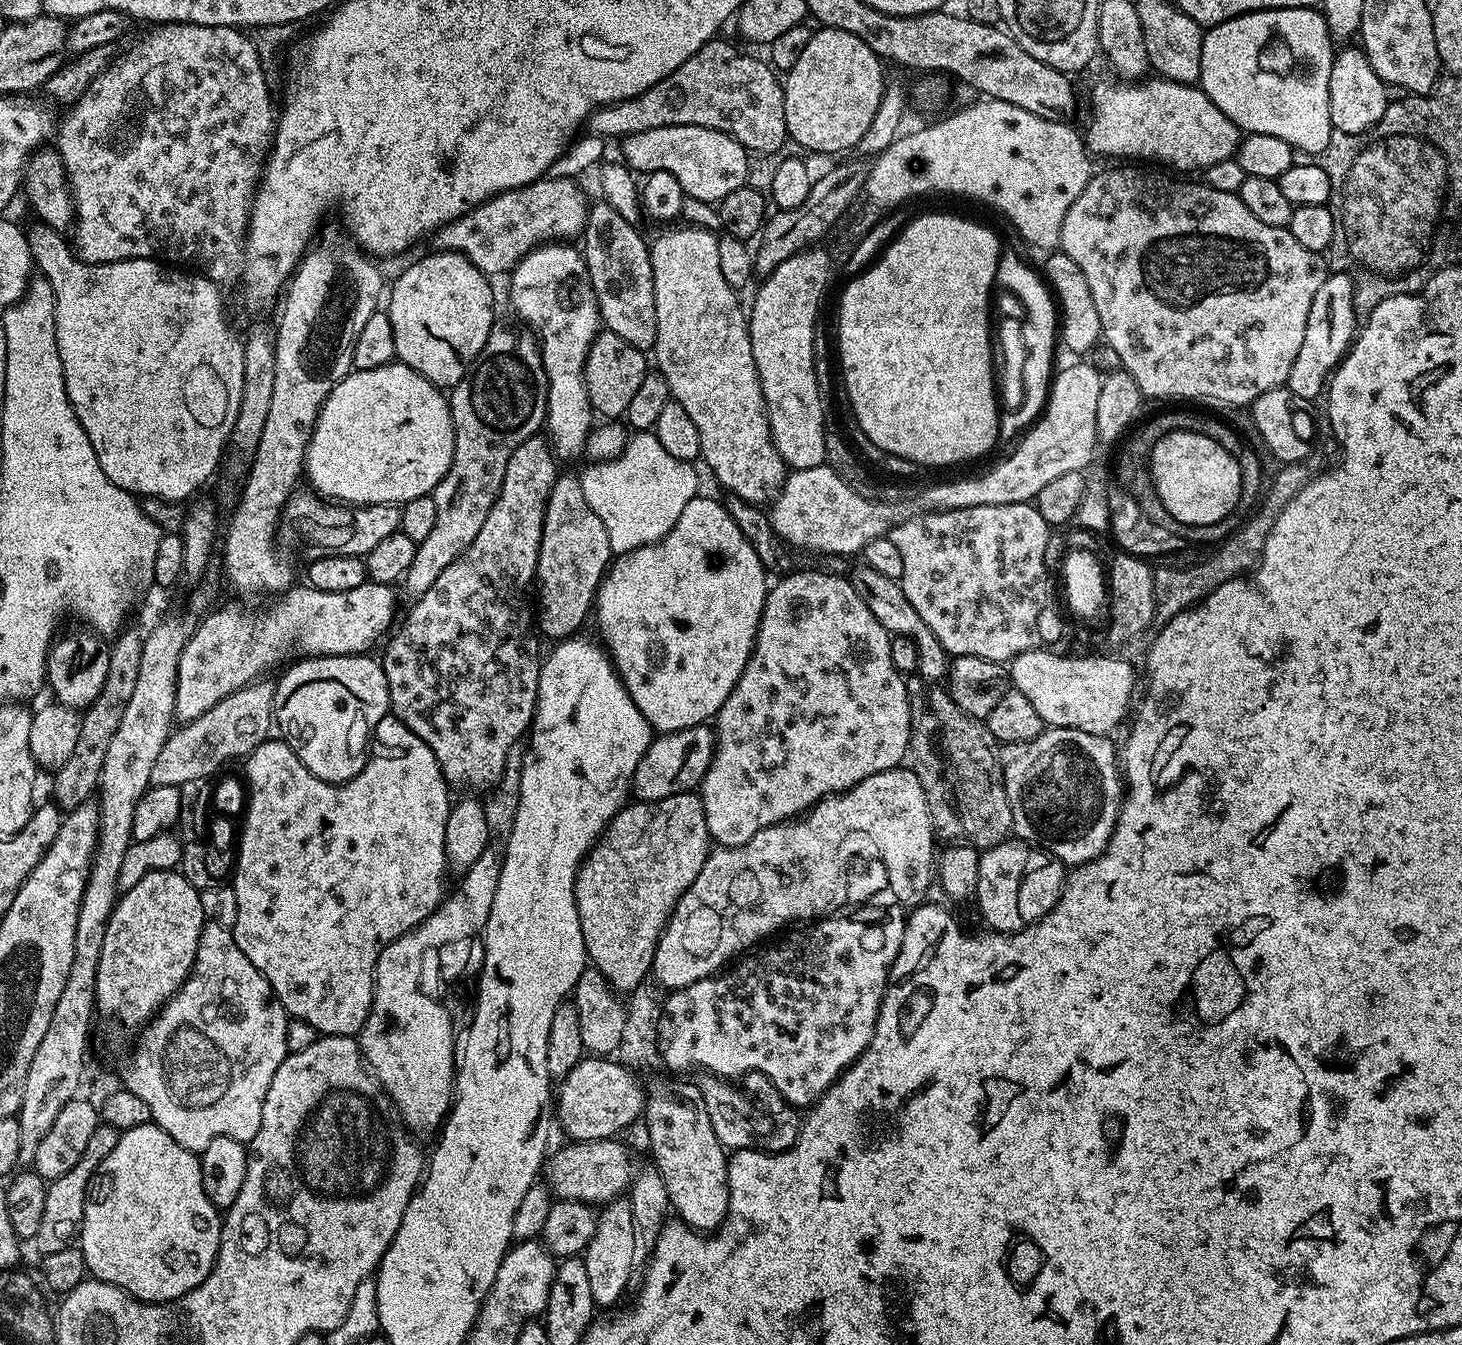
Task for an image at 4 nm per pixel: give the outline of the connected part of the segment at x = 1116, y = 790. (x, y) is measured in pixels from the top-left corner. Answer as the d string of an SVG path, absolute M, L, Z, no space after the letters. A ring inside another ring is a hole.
M1045 727L1043 732L1038 734L1030 742L1018 742L1017 744L1005 744L998 752L998 771L1000 779L1004 782L1006 798L1010 802L1010 814L1012 815L1012 832L1015 839L1022 840L1030 844L1035 844L1046 852L1057 856L1065 866L1075 866L1085 864L1094 858L1098 858L1106 850L1108 839L1112 837L1112 831L1116 829L1116 819L1120 813L1122 803L1122 772L1118 767L1118 748L1111 744L1108 736L1090 734L1086 730L1077 728L1049 728Z

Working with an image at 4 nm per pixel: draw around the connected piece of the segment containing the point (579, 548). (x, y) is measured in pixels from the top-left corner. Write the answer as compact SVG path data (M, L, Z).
M557 475L554 486L550 490L550 498L546 502L546 514L542 524L542 542L538 548L538 566L536 567L535 587L540 588L540 608L538 604L538 628L552 639L552 642L567 640L581 631L584 619L589 619L594 608L596 592L604 581L614 553L610 546L610 538L606 534L606 526L598 519L598 514L586 506L586 494L582 494L579 475Z

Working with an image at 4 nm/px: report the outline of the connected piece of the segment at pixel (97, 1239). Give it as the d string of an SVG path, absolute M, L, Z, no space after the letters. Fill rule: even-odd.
M154 1123L134 1126L130 1130L120 1133L118 1146L110 1150L106 1158L102 1158L102 1166L98 1166L96 1175L92 1177L92 1183L88 1185L88 1201L84 1207L84 1221L80 1223L78 1246L86 1258L86 1266L89 1273L95 1279L118 1286L124 1292L130 1293L135 1300L144 1300L148 1304L165 1304L168 1300L178 1298L194 1286L198 1286L210 1274L210 1270L216 1261L216 1255L220 1249L220 1230L222 1227L222 1212L206 1198L206 1190L202 1186L202 1170L200 1169L200 1157L188 1148L183 1148L166 1130L162 1130Z

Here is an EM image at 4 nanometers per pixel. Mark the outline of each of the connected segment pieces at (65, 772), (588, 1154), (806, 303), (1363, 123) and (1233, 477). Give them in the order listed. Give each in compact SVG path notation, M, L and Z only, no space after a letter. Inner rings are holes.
M124 630L111 641L108 657L110 670L106 670L106 682L102 685L102 692L88 708L83 709L78 730L78 743L74 751L62 767L55 769L56 781L52 784L51 799L61 809L71 810L82 803L91 801L97 791L102 762L106 758L106 750L110 746L110 738L114 738L114 730L118 730L118 722L122 722L122 713L130 703L134 694L134 685L138 683L138 666L142 666L142 646L144 636L141 633Z
M616 1138L577 1140L568 1142L565 1148L558 1149L556 1153L553 1151L542 1169L551 1195L558 1200L577 1200L593 1206L603 1206L610 1200L623 1197L632 1183L634 1163L627 1146L618 1141Z
M813 246L795 252L771 274L763 277L764 285L757 290L748 316L750 346L754 350L754 366L762 386L764 411L768 414L772 441L780 457L792 470L813 468L825 463L824 400L820 397L820 380L816 377L816 315L820 312L820 299L828 288L828 271L832 268L832 260L822 249Z
M1344 46L1344 48L1335 53L1330 66L1330 118L1332 119L1333 129L1344 130L1355 134L1364 134L1364 131L1375 129L1377 122L1382 118L1382 114L1386 110L1386 106L1390 102L1389 85L1382 82L1382 78L1378 78L1378 74L1374 74L1374 66L1370 66L1370 62L1366 58L1363 47L1348 48L1352 46Z
M1167 432L1152 448L1148 471L1162 506L1178 524L1199 526L1217 524L1233 515L1236 503L1241 503L1240 467L1236 457L1213 436L1197 432Z

